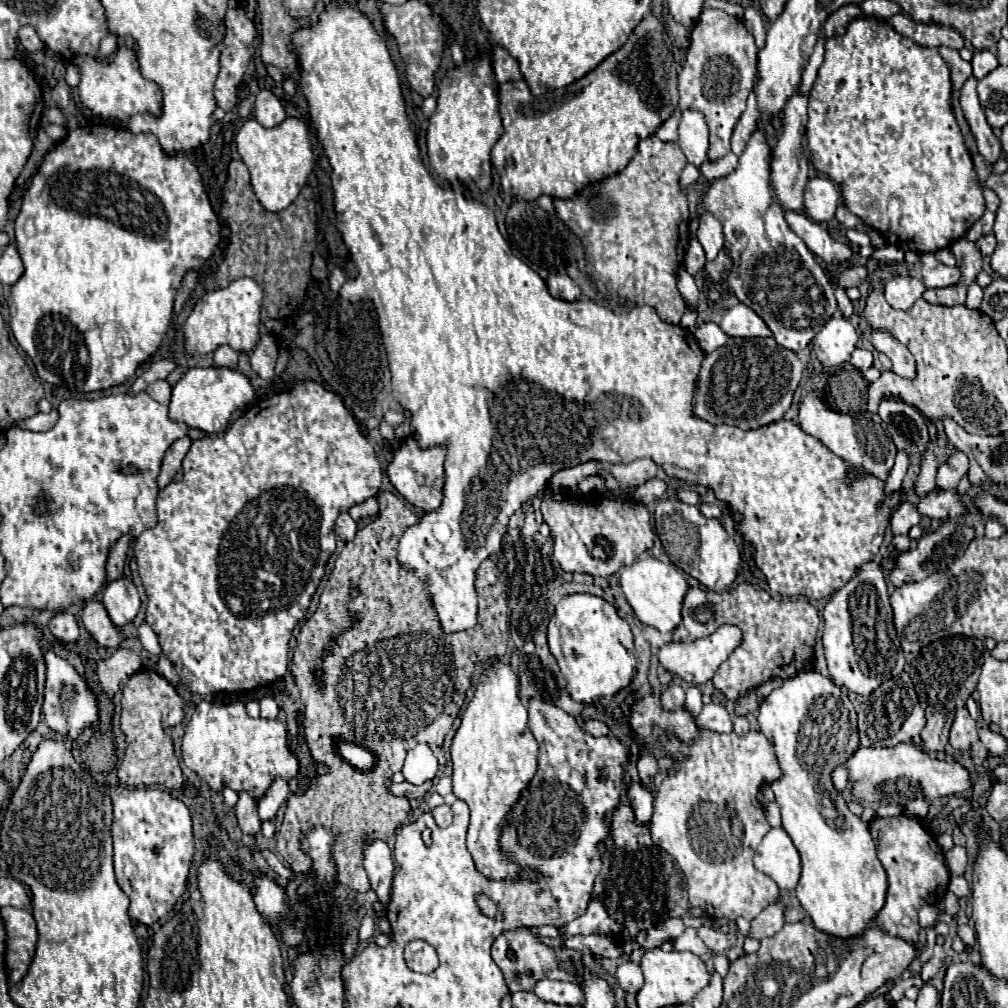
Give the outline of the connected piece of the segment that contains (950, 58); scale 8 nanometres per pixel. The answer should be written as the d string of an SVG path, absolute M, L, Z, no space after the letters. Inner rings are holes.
M941 46L939 48L943 60L949 64L951 68L951 82L953 82L953 90L959 92L959 88L965 84L967 78L971 78L971 64L965 62L957 50L951 50L951 48L945 48Z

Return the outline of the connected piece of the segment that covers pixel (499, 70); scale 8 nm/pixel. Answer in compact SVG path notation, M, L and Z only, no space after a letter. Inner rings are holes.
M501 46L493 48L493 72L501 84L509 82L509 80L521 80L523 78L517 60Z

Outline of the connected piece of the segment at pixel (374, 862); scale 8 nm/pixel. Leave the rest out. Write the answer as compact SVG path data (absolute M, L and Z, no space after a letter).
M363 842L363 866L367 870L371 888L377 892L377 898L383 900L383 904L387 904L391 898L391 880L395 868L387 842Z

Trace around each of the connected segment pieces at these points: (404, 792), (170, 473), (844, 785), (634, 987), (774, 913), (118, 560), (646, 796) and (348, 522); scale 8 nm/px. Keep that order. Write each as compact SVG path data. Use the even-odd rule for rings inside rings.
M401 782L401 784L391 784L389 792L393 796L405 796L405 798L419 798L429 790L429 786L413 786L409 782Z
M189 436L179 438L175 444L171 444L171 448L167 450L167 454L163 458L163 464L161 464L159 488L165 488L173 480L173 476L181 470L181 462L183 462L189 446L191 446L191 438Z
M837 768L831 776L833 776L833 784L835 784L835 788L839 788L839 792L851 794L849 792L849 774L847 774L847 768Z
M623 962L619 968L617 968L617 982L619 986L627 992L627 994L637 994L641 988L643 988L643 972L637 964L633 962Z
M775 902L769 904L757 918L751 920L751 928L749 928L749 936L755 940L763 940L767 936L777 934L785 924L785 904L783 902Z
M121 536L115 546L109 552L109 560L107 560L107 580L113 582L117 578L123 576L123 568L125 568L125 558L127 558L127 550L129 550L129 536Z
M639 782L631 784L627 794L631 798L631 806L635 810L635 818L639 820L639 824L649 824L653 812L653 794Z
M341 512L339 518L335 520L335 534L337 534L337 538L341 538L341 540L347 542L347 540L355 538L355 532L357 532L355 520L347 512Z

